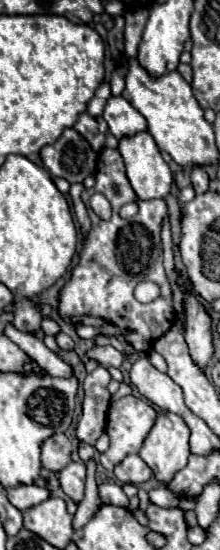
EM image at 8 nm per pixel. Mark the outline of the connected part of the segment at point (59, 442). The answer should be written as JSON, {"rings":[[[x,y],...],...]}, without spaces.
{"rings":[[[64,433],[48,437],[42,445],[42,465],[48,471],[62,471],[70,463],[72,443]]]}

